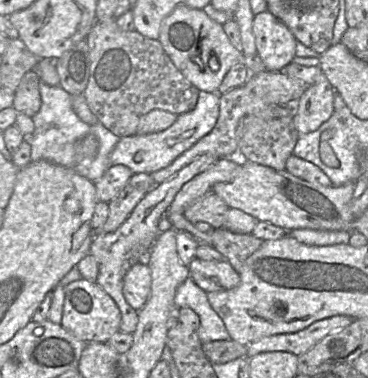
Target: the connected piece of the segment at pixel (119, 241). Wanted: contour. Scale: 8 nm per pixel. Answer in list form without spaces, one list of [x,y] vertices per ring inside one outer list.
[[[203,155],[196,158],[169,180],[154,185],[117,230],[110,233],[96,233],[93,238],[89,253],[94,256],[98,263],[96,283],[116,303],[121,314],[120,331],[123,333],[133,334],[139,319],[138,312],[127,303],[123,294],[124,276],[133,265],[132,249],[134,247],[149,249],[154,244],[159,232],[164,231],[163,219],[166,218],[167,210],[177,193],[186,183],[208,169],[217,160],[217,158],[211,155]]]

